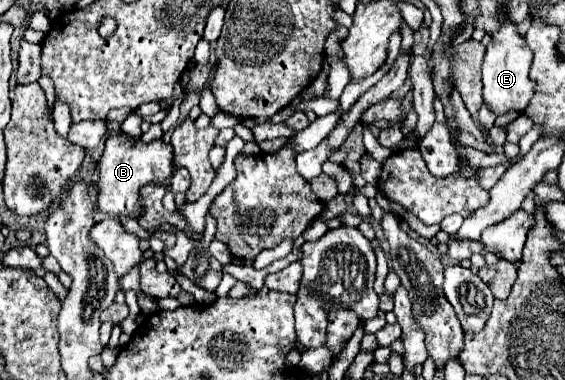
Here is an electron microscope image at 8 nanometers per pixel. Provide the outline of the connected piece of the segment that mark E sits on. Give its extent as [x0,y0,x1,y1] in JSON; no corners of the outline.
[482,16,532,116]

